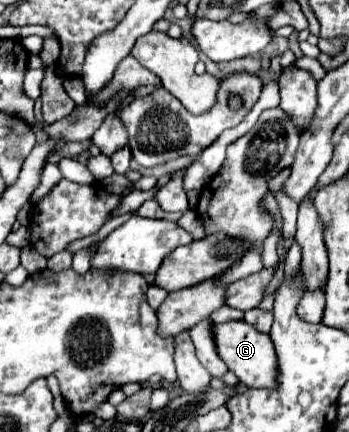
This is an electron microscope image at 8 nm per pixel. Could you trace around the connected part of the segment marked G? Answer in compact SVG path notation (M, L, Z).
M232 320L224 324L214 324L214 336L220 358L226 366L238 376L238 380L248 388L276 388L278 386L278 360L276 350L268 334L254 330L254 326L246 324L244 320Z

